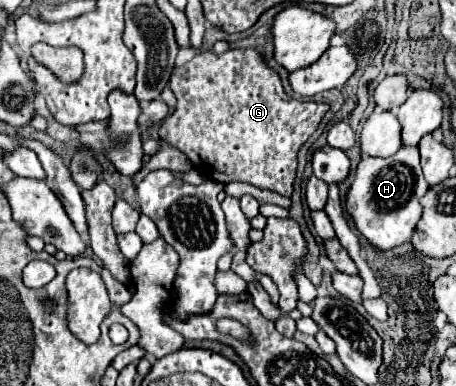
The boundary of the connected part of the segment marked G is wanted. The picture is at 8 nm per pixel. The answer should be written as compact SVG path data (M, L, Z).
M236 48L220 56L214 52L198 52L188 64L174 68L168 86L176 94L178 104L176 110L162 122L158 134L170 146L184 152L198 172L222 184L248 182L260 190L292 196L298 150L320 126L330 108L328 104L290 98L284 92L280 76L266 64L264 56L256 48Z

